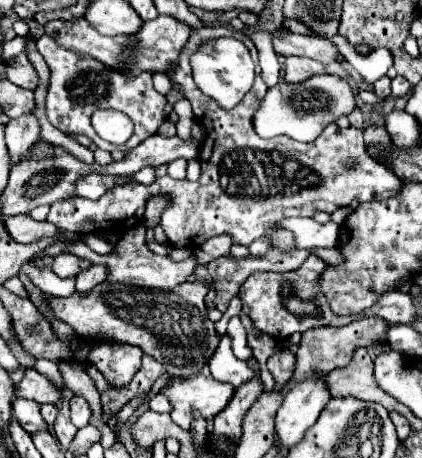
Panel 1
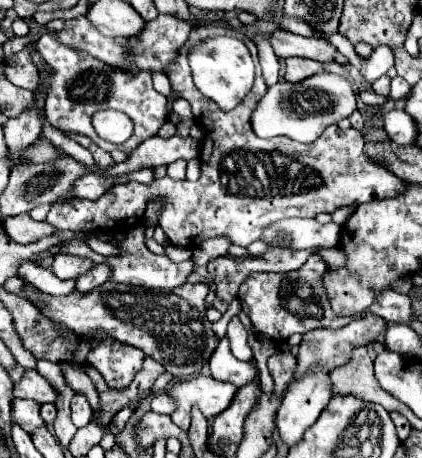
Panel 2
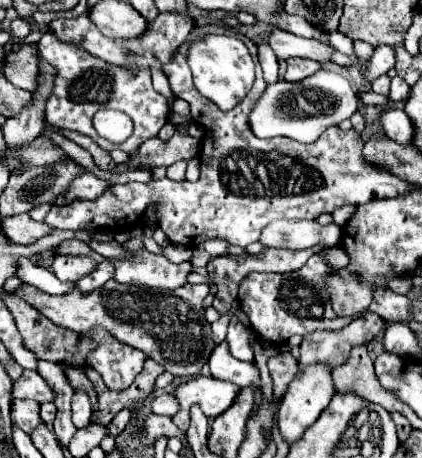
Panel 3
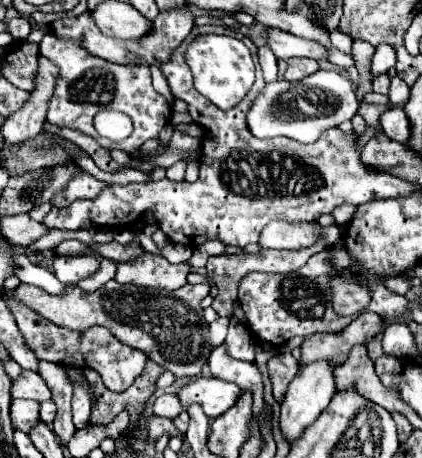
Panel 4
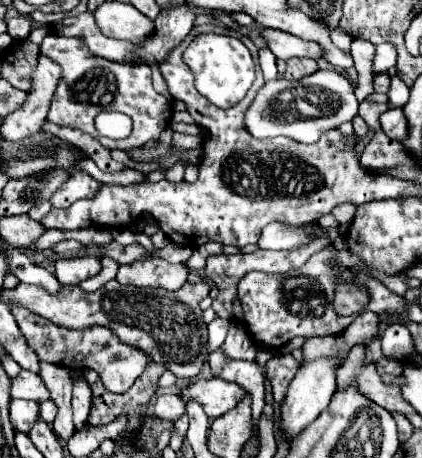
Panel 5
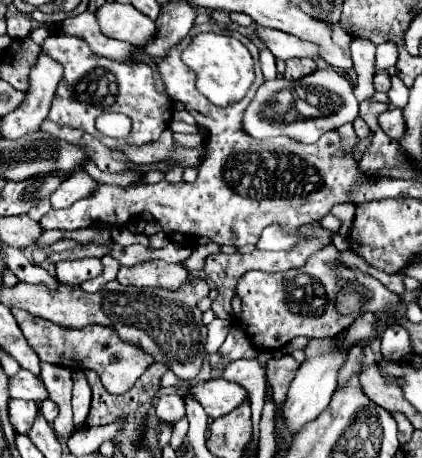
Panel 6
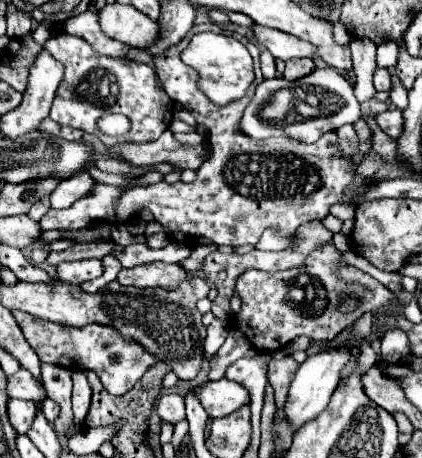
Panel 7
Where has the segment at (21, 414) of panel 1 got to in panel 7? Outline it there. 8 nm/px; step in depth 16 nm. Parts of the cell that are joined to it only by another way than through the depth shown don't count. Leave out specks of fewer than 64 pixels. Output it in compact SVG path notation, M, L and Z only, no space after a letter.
M8 400L10 424L18 434L26 434L36 418L36 402L32 400Z

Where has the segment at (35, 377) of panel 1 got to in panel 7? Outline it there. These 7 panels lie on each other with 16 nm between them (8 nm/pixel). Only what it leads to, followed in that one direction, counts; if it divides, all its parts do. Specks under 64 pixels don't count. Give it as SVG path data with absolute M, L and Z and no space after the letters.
M20 368L20 372L16 372L16 376L8 376L8 396L32 400L32 402L40 402L40 400L48 398L44 384L40 384L40 380L36 380L24 368Z

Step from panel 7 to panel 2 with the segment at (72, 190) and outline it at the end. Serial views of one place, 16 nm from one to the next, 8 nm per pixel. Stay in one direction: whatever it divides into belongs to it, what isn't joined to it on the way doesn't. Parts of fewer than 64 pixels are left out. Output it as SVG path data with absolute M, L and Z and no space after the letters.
M86 174L86 176L82 176L82 178L78 178L74 182L72 196L96 200L96 198L100 198L112 186L116 186L114 178L106 178L106 176L98 176L98 174Z

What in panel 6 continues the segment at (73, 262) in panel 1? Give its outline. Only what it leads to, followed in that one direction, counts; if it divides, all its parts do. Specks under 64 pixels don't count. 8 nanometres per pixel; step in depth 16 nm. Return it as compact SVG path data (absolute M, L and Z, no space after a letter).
M85 258L73 261L61 261L56 264L56 278L62 284L80 284L88 278L94 278L102 272L102 263L98 258Z

